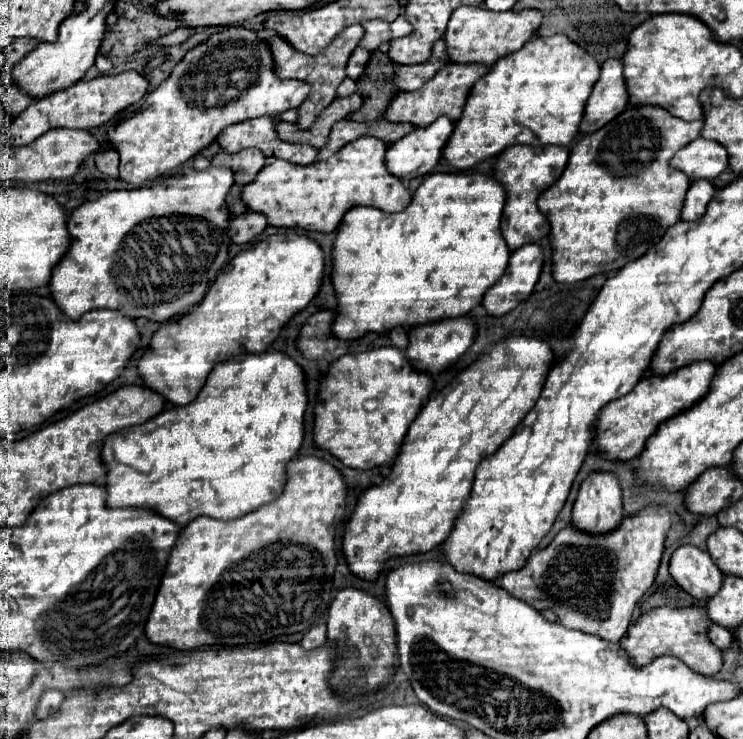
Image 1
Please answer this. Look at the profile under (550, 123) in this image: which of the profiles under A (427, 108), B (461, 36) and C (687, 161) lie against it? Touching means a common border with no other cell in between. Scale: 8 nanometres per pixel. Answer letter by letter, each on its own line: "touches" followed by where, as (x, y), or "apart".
A: touches (468, 94)
B: touches (513, 51)
C: apart

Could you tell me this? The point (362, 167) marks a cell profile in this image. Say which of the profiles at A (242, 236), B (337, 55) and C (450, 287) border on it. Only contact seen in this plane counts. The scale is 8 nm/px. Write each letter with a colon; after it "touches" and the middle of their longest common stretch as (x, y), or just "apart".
A: touches (260, 213)
B: apart
C: touches (374, 207)

